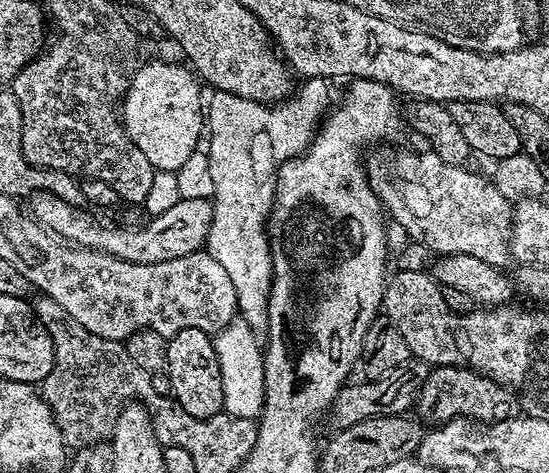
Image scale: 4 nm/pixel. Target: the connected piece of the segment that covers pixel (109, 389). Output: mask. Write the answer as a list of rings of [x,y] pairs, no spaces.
[[[36,296],[35,299],[39,303],[39,310],[35,315],[37,317],[43,313],[43,318],[39,321],[45,328],[51,325],[47,333],[51,336],[52,347],[55,349],[53,371],[49,371],[49,375],[41,383],[41,392],[44,401],[51,408],[57,427],[63,433],[63,440],[68,446],[75,445],[74,447],[106,442],[112,436],[119,410],[127,402],[135,399],[137,394],[152,393],[154,388],[143,376],[143,372],[135,366],[133,359],[129,359],[129,351],[123,341],[105,339],[101,335],[93,335],[93,331],[83,333],[85,327],[81,327],[81,323],[77,323],[67,313],[59,313],[59,325],[63,325],[63,329],[55,329],[55,321],[51,321],[51,313],[47,313],[47,305],[43,305],[40,296]]]

